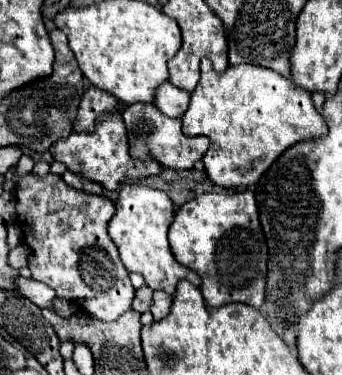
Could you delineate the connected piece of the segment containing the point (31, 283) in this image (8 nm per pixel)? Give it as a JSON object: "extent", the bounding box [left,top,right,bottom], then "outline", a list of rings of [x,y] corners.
{"extent":[16,277,56,309],"outline":[[[18,277],[18,279],[16,279],[16,287],[18,287],[18,291],[20,291],[24,297],[28,297],[28,299],[30,299],[34,305],[38,305],[40,309],[52,309],[54,299],[56,299],[56,293],[54,293],[48,285],[40,283],[40,281],[34,281],[34,279]]]}

